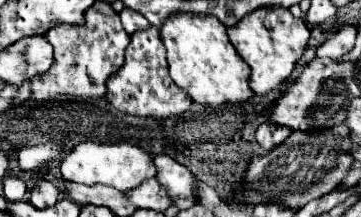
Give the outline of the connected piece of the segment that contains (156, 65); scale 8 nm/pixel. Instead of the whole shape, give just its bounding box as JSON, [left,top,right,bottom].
[106,28,192,118]

